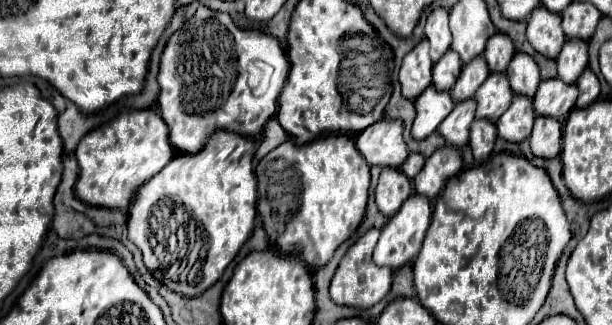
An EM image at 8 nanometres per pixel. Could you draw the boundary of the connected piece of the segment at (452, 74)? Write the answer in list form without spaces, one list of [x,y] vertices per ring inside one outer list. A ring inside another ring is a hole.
[[[446,51],[444,57],[440,57],[440,61],[434,63],[434,69],[432,69],[432,85],[436,89],[442,89],[442,91],[450,91],[456,77],[460,75],[460,69],[462,69],[462,61],[460,57],[454,53],[454,51]]]

